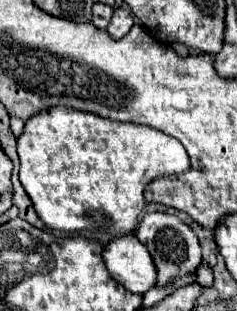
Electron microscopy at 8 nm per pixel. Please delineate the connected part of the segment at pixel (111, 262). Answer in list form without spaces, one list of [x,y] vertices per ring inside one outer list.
[[[121,236],[103,246],[103,262],[111,278],[123,284],[133,294],[145,294],[153,288],[157,276],[153,260],[147,248],[137,240],[137,236]]]

